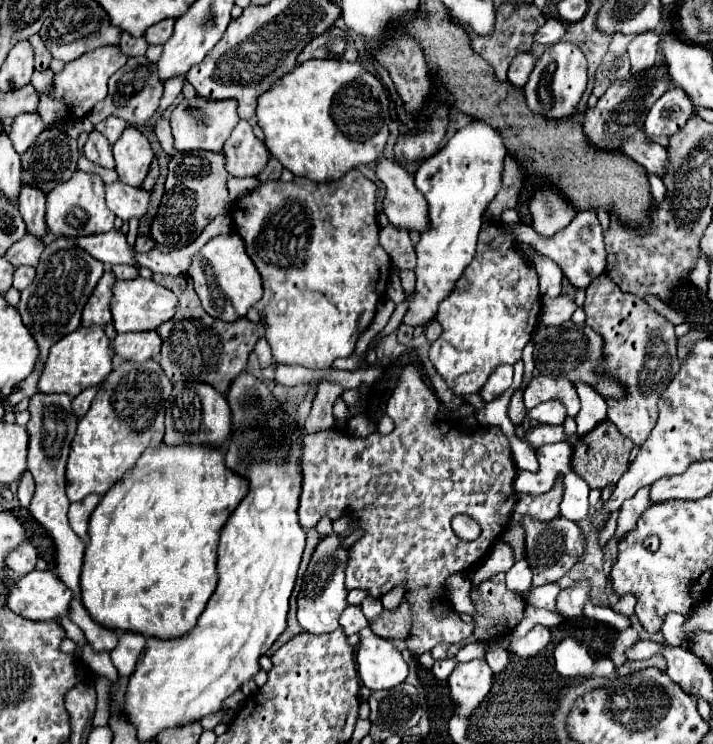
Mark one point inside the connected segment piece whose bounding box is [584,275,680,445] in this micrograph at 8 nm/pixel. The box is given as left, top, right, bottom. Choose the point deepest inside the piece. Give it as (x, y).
(639, 351)

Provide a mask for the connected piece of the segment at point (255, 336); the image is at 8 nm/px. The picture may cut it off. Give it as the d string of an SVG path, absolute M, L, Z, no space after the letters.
M154 275L152 277L156 283L164 285L166 289L174 291L178 297L178 307L176 307L176 315L168 321L162 323L156 333L162 337L162 353L160 353L160 365L164 369L164 373L170 377L170 381L174 383L186 383L186 381L194 381L194 383L208 383L212 385L218 393L226 393L232 385L232 381L246 369L246 361L248 355L254 351L254 345L260 337L264 337L264 327L262 323L252 323L246 317L234 321L234 323L224 323L220 319L212 319L200 305L200 299L192 287L192 279L188 275L178 275L178 277L170 277L170 275Z

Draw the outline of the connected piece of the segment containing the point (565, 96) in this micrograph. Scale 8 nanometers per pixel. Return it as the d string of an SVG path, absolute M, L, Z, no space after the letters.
M558 41L556 45L548 47L542 53L542 57L538 57L536 67L530 73L530 79L524 85L528 107L532 111L540 111L548 119L564 119L572 115L576 103L580 103L586 91L586 71L588 71L586 57L574 43Z

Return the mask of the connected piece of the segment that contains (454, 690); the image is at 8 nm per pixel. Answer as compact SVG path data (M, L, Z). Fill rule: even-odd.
M484 659L458 663L448 677L450 699L454 703L456 721L470 721L474 709L484 701L492 685L492 669Z

